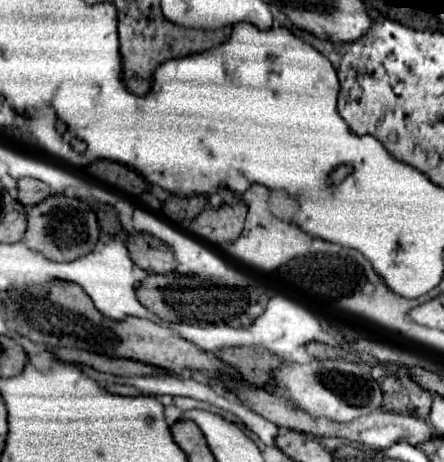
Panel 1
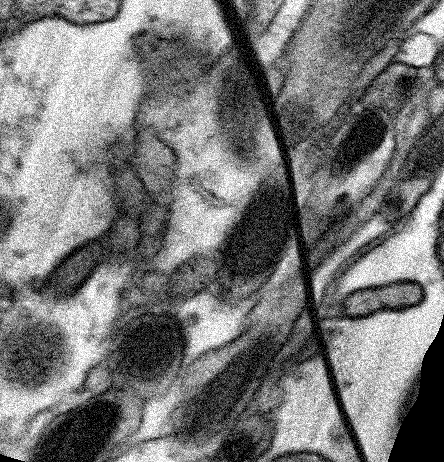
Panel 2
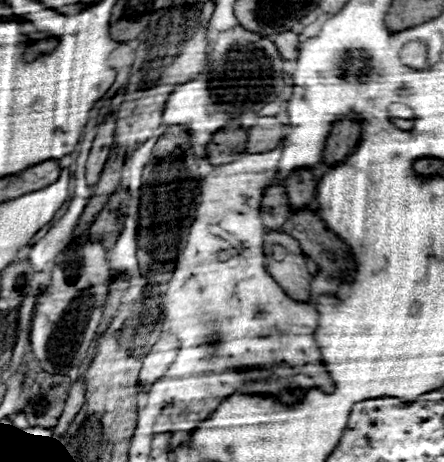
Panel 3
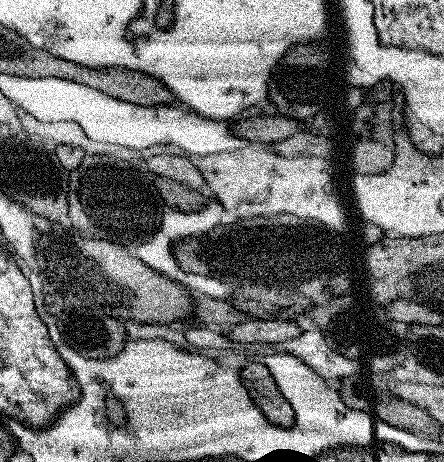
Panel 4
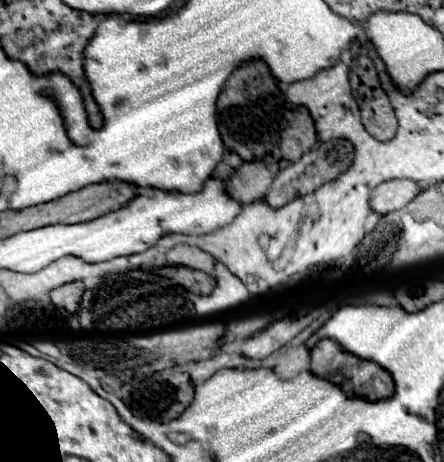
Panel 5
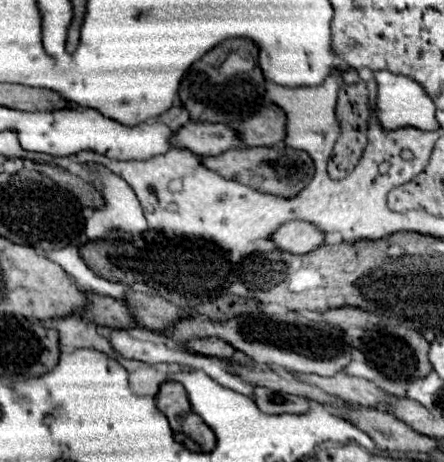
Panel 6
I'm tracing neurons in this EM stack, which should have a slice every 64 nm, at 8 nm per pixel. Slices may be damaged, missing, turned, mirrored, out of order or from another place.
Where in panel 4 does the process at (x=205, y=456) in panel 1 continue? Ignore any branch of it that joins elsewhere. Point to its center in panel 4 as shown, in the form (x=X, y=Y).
(x=257, y=378)

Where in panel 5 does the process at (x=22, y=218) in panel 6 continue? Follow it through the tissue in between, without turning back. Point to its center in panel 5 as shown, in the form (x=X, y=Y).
(x=135, y=309)

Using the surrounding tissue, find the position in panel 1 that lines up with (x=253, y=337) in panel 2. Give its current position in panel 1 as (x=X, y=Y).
(x=103, y=324)

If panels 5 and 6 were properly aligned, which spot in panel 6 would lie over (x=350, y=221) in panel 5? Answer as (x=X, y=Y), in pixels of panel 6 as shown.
(x=260, y=234)

